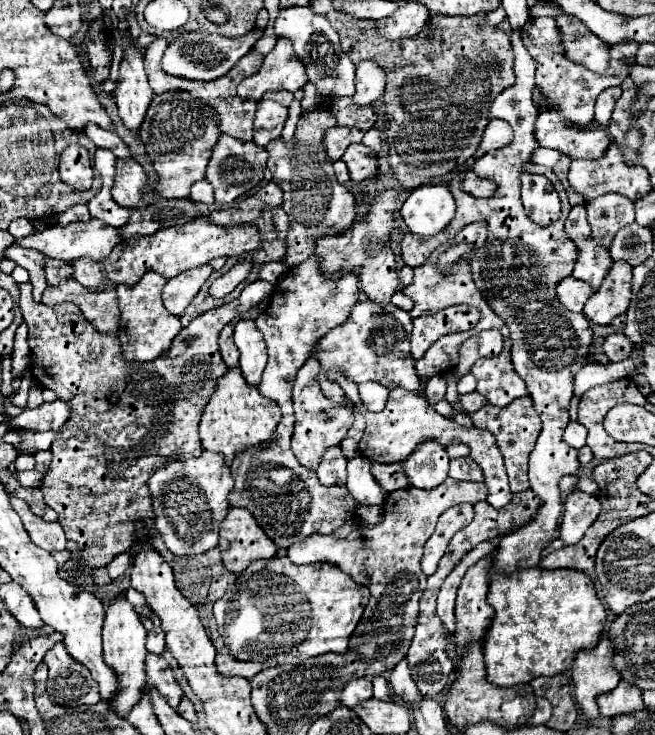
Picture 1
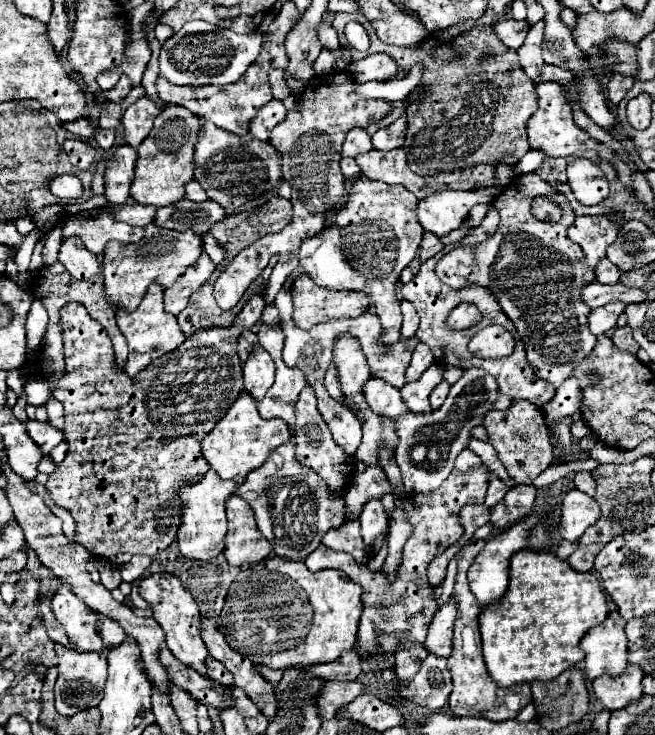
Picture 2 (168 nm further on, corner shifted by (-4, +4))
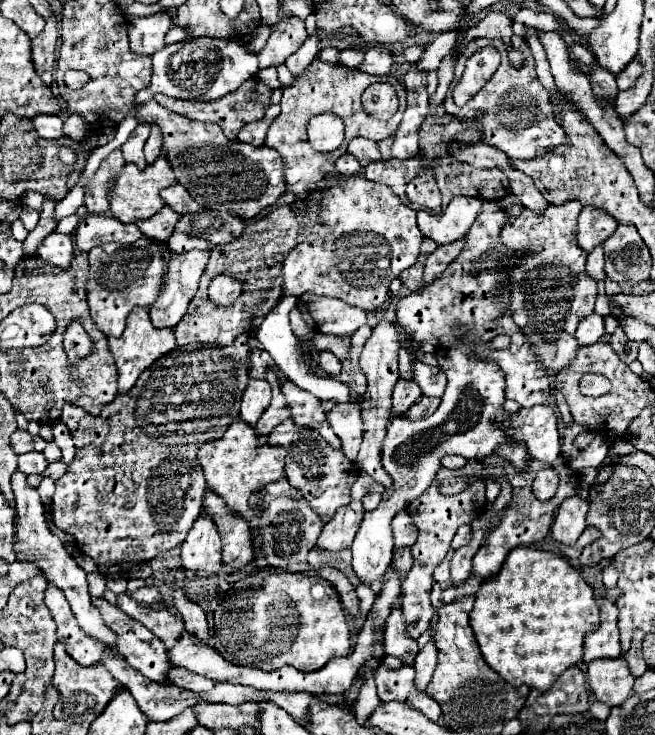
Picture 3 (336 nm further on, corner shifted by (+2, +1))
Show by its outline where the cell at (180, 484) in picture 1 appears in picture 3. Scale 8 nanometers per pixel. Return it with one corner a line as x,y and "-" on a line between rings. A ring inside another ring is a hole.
205,511
193,523
185,543
181,545
181,561
185,569
201,571
207,575
217,575
223,561
221,561
221,539
217,527

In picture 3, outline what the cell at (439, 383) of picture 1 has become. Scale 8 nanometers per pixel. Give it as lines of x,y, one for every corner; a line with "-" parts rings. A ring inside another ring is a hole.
421,397
421,401
417,405
413,405
405,415
411,421
417,421
417,419
423,419
423,417
433,415
437,407
439,407
439,399
437,397

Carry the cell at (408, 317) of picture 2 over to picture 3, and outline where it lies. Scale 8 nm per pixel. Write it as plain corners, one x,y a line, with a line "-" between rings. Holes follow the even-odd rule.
405,347
399,351
399,379
411,381
413,379
413,369
411,369
411,355

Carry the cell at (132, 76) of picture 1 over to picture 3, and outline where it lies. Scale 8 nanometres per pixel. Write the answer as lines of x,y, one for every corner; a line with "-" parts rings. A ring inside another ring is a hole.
137,125
135,131
131,133
131,137
121,147
123,157
125,157
125,163
133,163
139,169
145,169
147,167
145,157
143,157
143,145
145,145
147,137
149,137
149,127
147,125

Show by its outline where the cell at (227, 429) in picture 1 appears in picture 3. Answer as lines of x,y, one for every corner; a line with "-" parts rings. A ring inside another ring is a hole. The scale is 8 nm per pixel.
235,421
221,439
211,441
201,445
199,449
199,463
203,467
205,473
205,481
207,487
217,493
219,497
223,497
225,505
229,507
229,511
233,511
235,515
243,517
249,527
251,527
251,535
253,535
253,555
255,559
265,557
263,545
261,545
261,535
257,533
257,523
253,523
259,517
259,507
249,505
249,497
253,493
259,493
265,489
265,485
279,481
281,477
285,477
285,449
281,447
271,447
271,445
257,445
257,433
253,427
243,425
243,421

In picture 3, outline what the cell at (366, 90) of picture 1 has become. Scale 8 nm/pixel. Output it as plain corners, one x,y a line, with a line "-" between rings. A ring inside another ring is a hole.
371,47
365,51
365,63
361,71
371,75
389,75
389,69
393,65
393,53
385,47

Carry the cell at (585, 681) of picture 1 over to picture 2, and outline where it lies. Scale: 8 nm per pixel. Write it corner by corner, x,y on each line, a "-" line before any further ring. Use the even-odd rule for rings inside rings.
617,610
609,612
605,622
593,626
581,640
585,652
585,676
593,682
595,678
609,674
621,676
627,668
627,636
623,632
625,620

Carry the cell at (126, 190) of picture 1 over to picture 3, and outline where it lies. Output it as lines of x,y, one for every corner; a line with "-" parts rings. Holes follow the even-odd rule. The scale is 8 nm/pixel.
115,149
107,155
107,159
101,161
93,179
85,183
85,207
89,213
101,215
109,211
109,189
113,187
113,177
121,171
123,165
125,161
121,149

